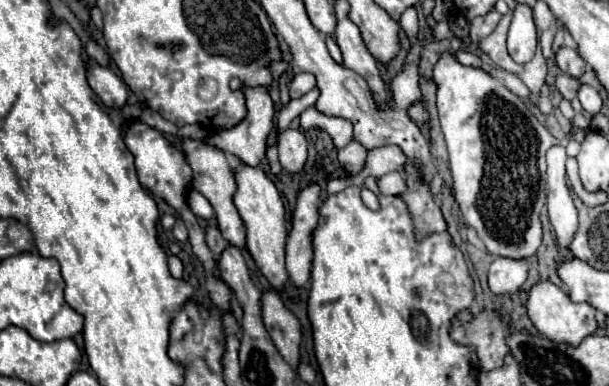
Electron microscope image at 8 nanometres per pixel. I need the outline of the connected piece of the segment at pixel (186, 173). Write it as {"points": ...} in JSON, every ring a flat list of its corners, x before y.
{"points":[[135,119,129,123,127,131,125,131,125,145,127,149,135,155,135,165,137,165,137,177,141,181,141,185,151,191,155,197,161,197,169,207,175,209,175,215,181,217,189,229,189,241,193,245,193,251,195,255,203,261,205,265,205,273,207,273,207,289,211,293,211,299,213,299,213,305,221,307,221,309,229,309,229,297,231,297,231,291,225,283,217,281,213,277,213,267,215,267,215,257,211,255,211,251,207,249,205,245,205,233,203,229,199,227,197,223,197,217,191,213,187,201,185,201,185,195,187,195,187,189,191,187,191,177,193,177,193,171,189,171,189,163,185,163,185,155,181,155,181,149,177,149,169,139,163,137,163,133,159,133,157,129,145,125,143,121]]}

